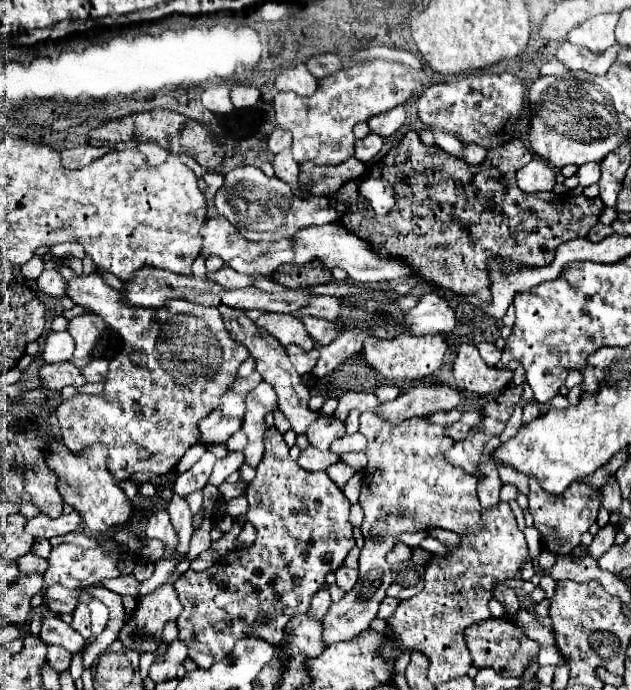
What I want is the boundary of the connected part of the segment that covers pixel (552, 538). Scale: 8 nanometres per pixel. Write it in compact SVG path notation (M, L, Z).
M529 480L529 488L531 488L529 490L529 510L535 518L535 528L541 534L543 548L557 556L569 554L575 546L579 546L581 534L585 534L597 518L597 512L587 512L587 496L591 496L591 492L595 490L575 482L571 484L571 488L567 488L563 496L555 498L555 496L547 496L547 492L543 492L543 488L535 484L535 480Z

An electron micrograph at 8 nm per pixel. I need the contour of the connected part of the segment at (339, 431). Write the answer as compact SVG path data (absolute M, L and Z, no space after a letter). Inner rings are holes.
M319 416L307 430L309 444L319 450L329 450L333 440L345 434L345 426L335 416Z

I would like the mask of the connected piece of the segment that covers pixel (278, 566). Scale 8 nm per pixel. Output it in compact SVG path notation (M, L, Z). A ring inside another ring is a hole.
M275 428L265 432L263 460L259 462L257 476L249 484L245 496L249 500L249 522L257 528L255 542L249 548L241 548L219 560L203 572L187 570L175 582L179 600L183 604L183 614L177 620L179 640L187 644L189 658L199 668L209 668L213 662L223 660L223 656L231 652L231 644L235 644L235 640L239 640L239 636L243 636L243 632L247 632L247 628L251 628L257 618L261 618L259 612L275 612L275 622L265 626L259 624L259 632L263 632L263 636L267 636L267 640L277 646L283 638L283 624L287 624L291 616L309 610L313 594L325 584L325 574L335 572L355 544L353 526L349 524L349 502L341 490L335 486L335 482L331 482L331 478L327 478L325 472L307 472L299 468L299 464L289 456L283 434L279 434ZM279 596L283 596L285 602L283 610L277 610Z

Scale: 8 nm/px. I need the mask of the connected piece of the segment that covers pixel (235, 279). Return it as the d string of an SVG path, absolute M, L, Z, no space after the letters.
M223 266L221 270L213 272L213 274L207 274L207 278L215 280L217 284L225 286L225 288L245 288L245 286L253 286L253 278L251 276L245 276L245 274L239 274L227 266Z

